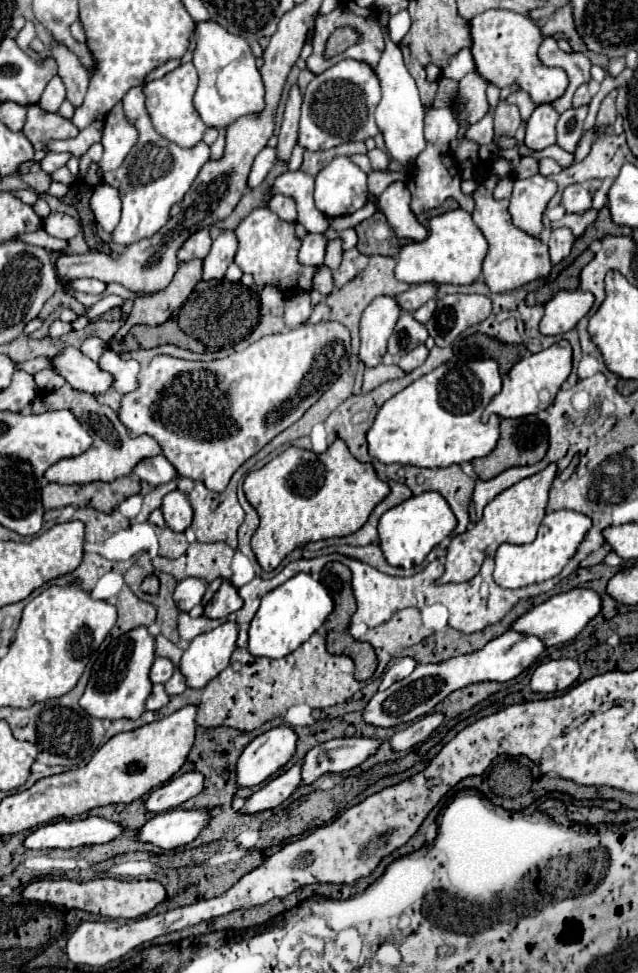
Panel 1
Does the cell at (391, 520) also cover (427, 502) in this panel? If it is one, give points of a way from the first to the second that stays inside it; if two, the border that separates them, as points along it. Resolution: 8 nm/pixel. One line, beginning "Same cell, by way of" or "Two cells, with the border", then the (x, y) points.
Same cell, by way of (399, 516), (410, 508)

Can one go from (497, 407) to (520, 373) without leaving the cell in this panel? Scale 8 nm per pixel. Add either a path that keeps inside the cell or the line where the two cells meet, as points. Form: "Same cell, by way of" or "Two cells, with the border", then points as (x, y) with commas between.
Same cell, by way of (516, 393)

